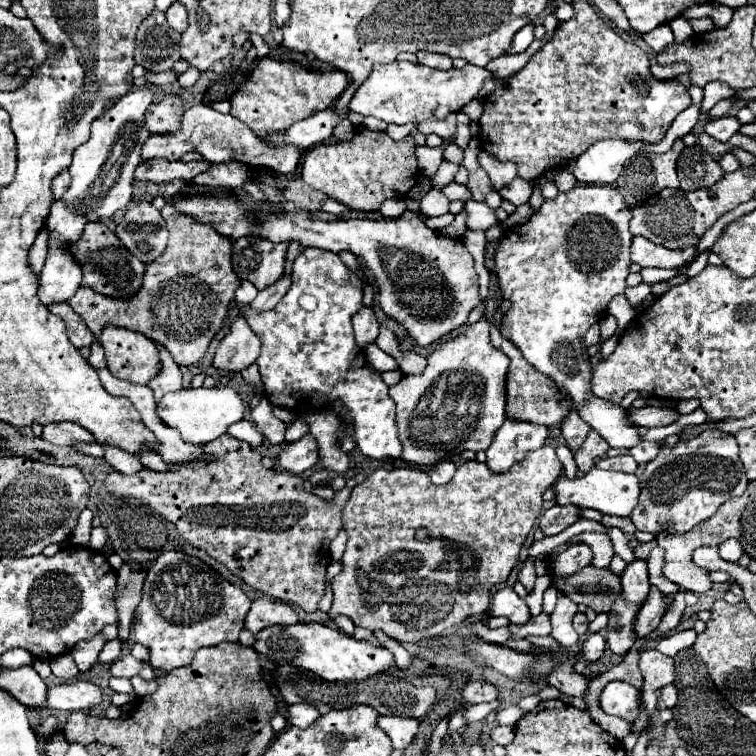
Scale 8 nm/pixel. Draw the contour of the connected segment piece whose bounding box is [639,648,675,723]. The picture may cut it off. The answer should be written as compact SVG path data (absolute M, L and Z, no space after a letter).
M647 648L641 652L641 660L639 660L639 670L645 678L645 686L642 687L642 699L648 712L650 722L652 723L652 715L657 708L656 692L659 688L671 684L675 680L675 666L673 666L673 658L661 654L655 648Z

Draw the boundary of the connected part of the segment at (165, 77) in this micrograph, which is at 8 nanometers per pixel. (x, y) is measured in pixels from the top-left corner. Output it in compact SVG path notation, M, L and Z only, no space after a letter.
M169 70L169 72L159 72L159 74L147 72L145 76L147 76L147 80L149 80L151 84L171 84L171 82L175 82L177 78L179 78L179 74L173 72L173 70Z

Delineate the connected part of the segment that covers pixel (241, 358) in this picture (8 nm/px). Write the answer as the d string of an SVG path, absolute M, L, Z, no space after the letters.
M237 316L217 348L213 366L227 372L241 372L257 360L259 350L259 336L249 328L245 316Z

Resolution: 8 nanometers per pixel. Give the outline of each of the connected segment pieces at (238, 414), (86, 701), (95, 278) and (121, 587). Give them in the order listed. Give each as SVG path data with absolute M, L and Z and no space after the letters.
M201 386L201 388L189 388L189 390L165 394L157 404L157 414L167 426L179 430L185 442L201 446L205 442L219 438L223 432L227 432L231 424L243 420L245 404L243 404L243 398L229 386L223 386L223 388Z
M65 682L57 686L49 686L47 702L41 708L31 708L35 712L43 708L57 708L65 712L89 712L91 708L101 706L103 702L103 692L97 684L93 682Z
M87 222L81 238L69 250L71 250L71 256L83 268L81 286L89 286L89 288L93 288L105 296L113 296L113 298L129 298L131 294L135 294L139 290L139 286L143 282L145 264L141 260L137 260L121 244L121 240L115 236L115 232L111 232L105 224Z
M123 564L117 570L117 592L115 592L115 604L119 614L119 638L125 642L129 638L129 626L133 620L133 612L137 604L141 602L141 588L143 588L145 572L133 570L131 566Z

